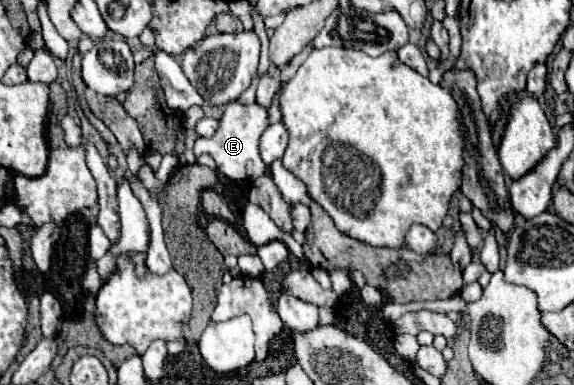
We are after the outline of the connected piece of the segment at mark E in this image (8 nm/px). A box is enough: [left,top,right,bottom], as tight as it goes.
[195,101,269,181]

